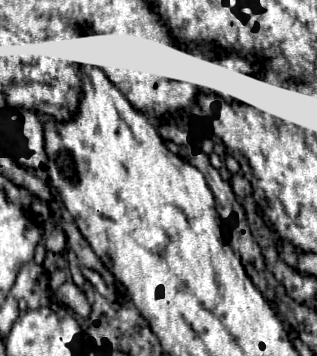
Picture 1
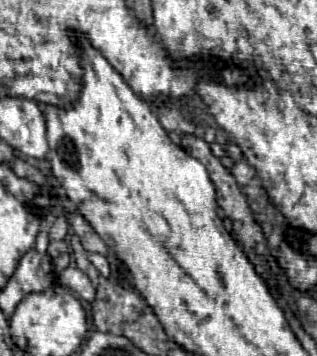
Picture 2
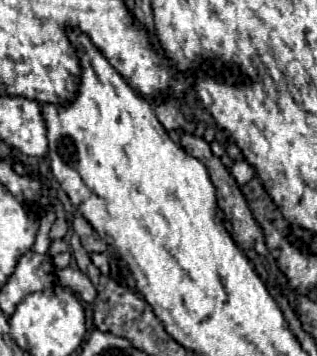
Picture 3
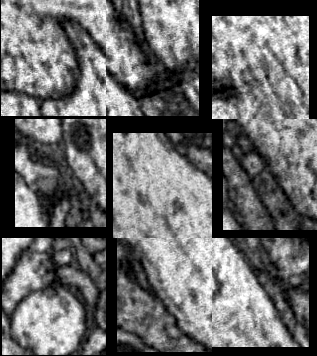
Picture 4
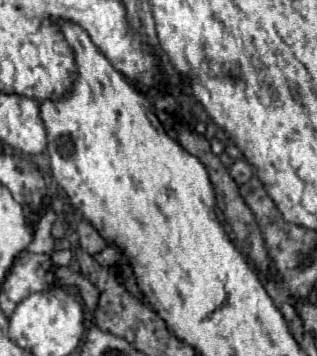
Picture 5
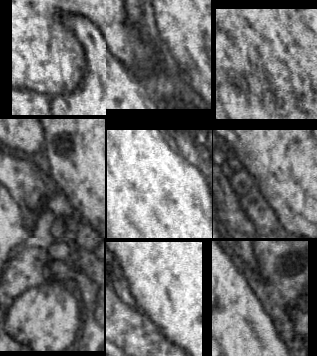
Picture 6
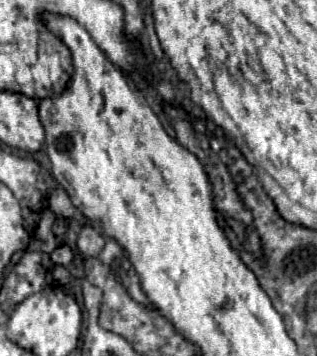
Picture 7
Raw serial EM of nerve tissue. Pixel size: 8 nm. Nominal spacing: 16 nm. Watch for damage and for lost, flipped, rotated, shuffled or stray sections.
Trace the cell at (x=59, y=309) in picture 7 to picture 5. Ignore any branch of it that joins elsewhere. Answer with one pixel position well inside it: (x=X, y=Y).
(x=50, y=324)

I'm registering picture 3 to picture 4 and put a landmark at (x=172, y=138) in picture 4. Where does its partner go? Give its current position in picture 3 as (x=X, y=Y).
(x=165, y=125)

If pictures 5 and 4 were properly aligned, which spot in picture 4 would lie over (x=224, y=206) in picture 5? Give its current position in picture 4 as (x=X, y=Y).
(x=235, y=198)

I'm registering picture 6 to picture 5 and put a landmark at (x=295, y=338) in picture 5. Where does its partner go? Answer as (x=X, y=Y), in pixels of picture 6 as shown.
(x=285, y=341)

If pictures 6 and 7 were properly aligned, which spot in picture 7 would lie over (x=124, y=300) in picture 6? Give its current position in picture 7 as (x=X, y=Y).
(x=134, y=296)

